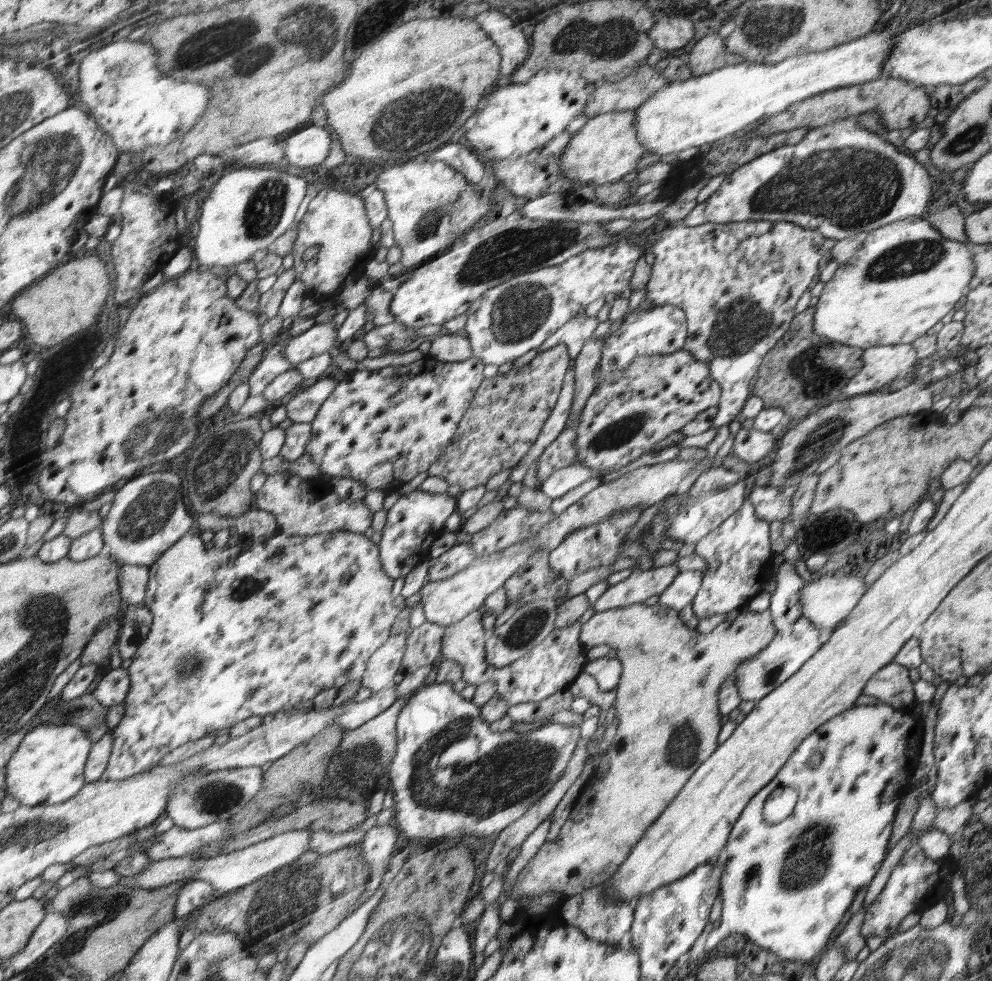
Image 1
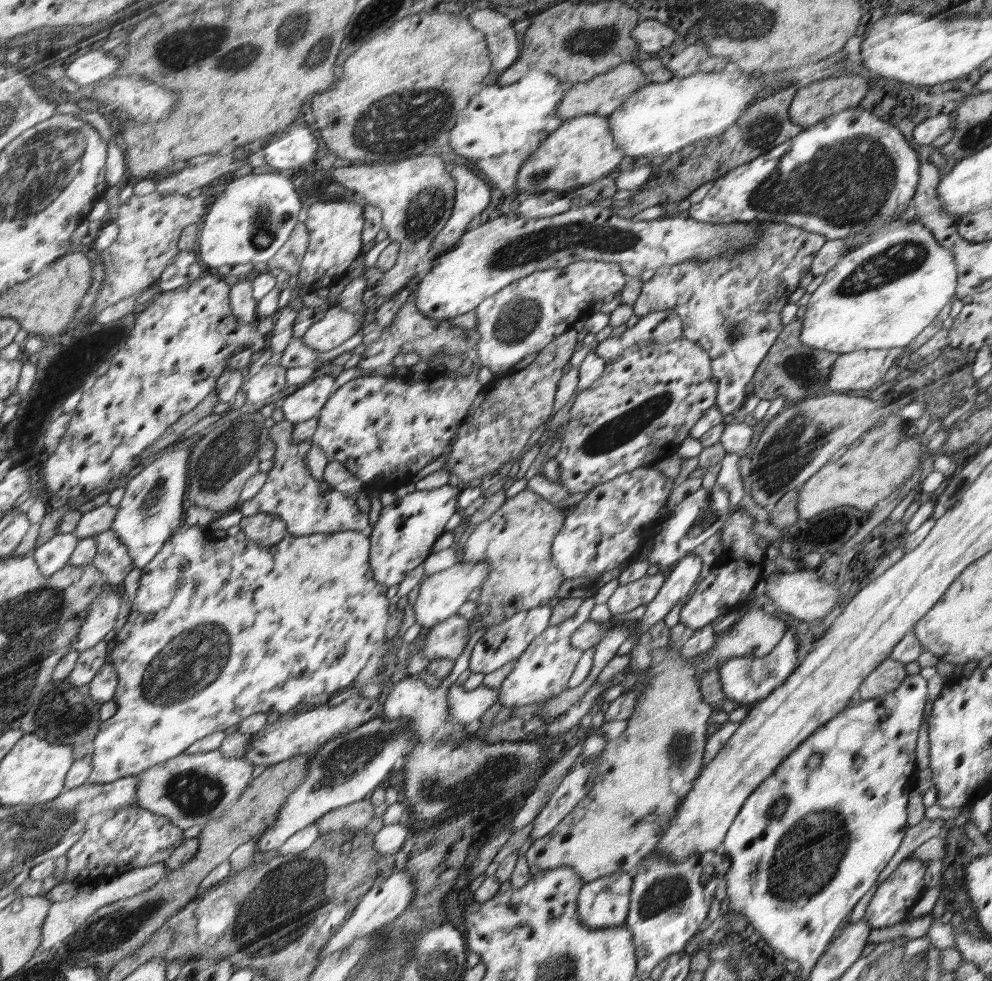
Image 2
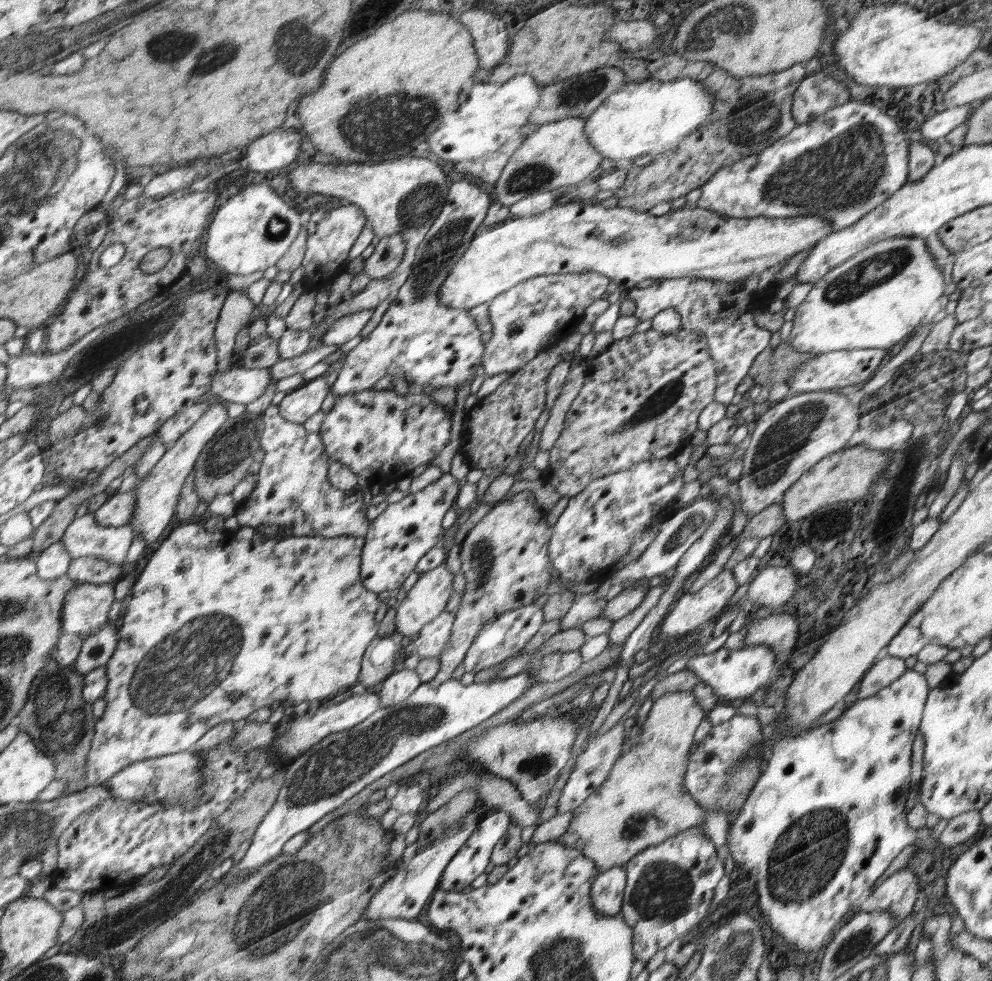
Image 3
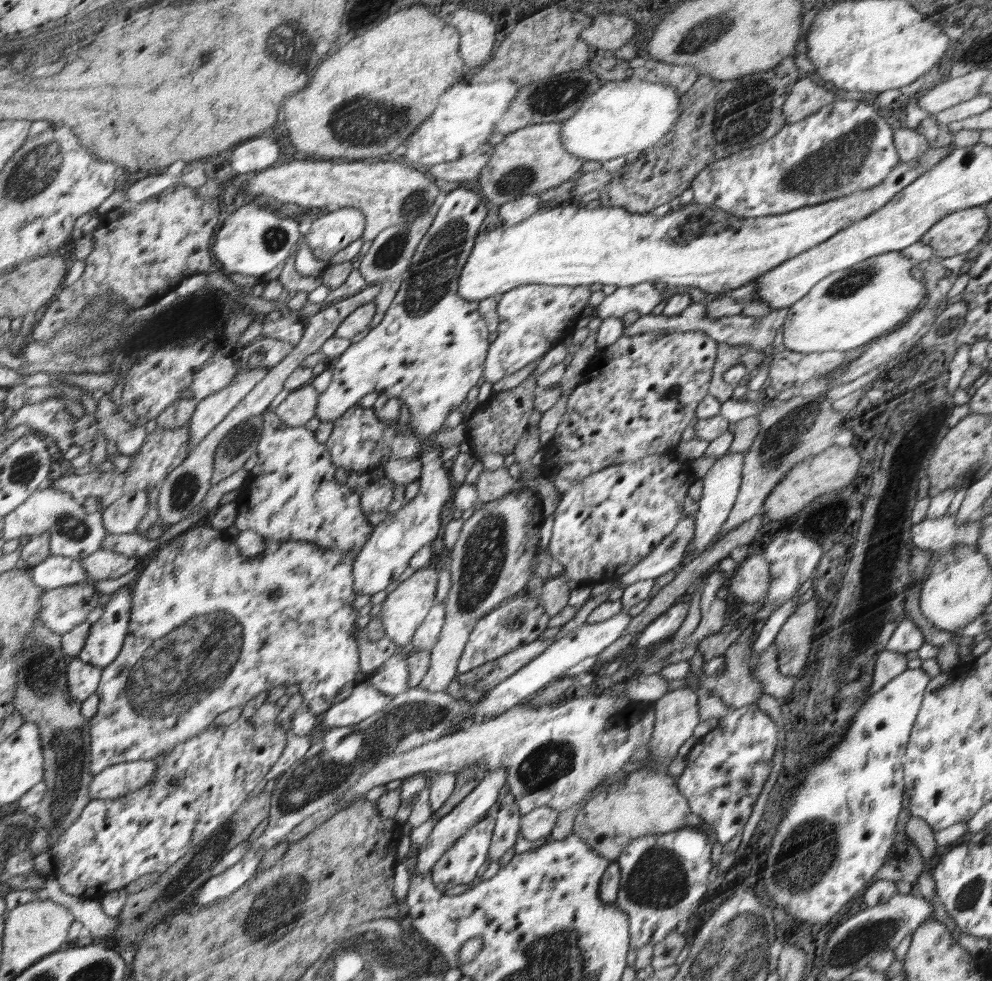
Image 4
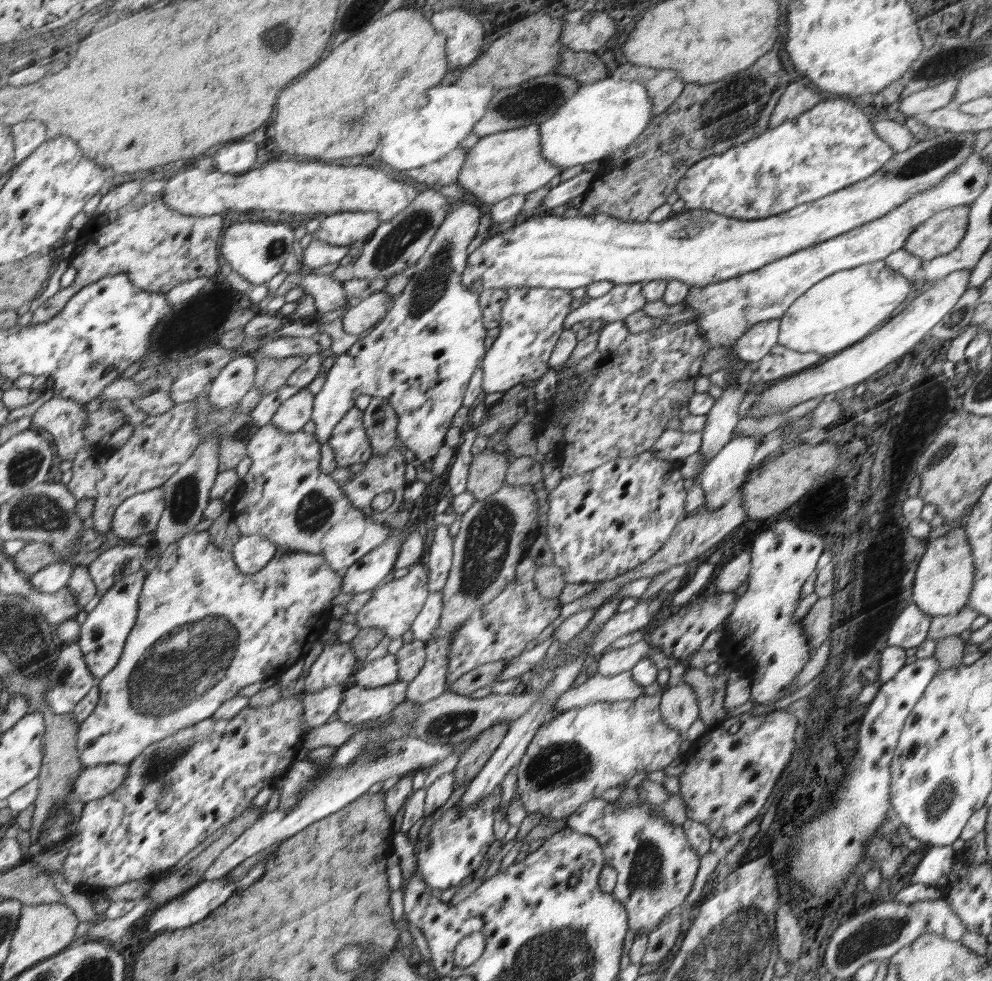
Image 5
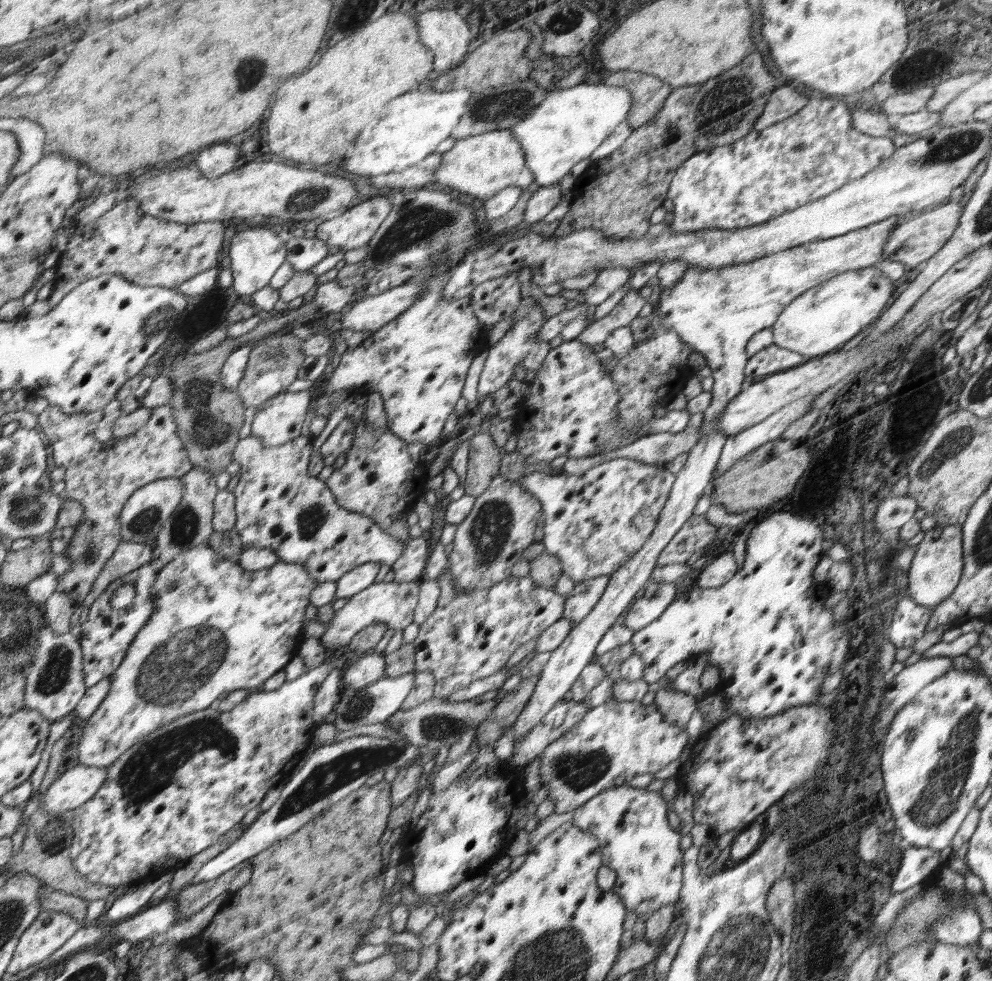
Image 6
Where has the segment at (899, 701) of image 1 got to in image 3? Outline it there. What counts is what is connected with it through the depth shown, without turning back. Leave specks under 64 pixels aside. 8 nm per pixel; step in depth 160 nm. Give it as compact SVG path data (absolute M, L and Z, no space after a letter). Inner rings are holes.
M881 656L881 659L866 672L859 683L860 689L857 699L864 700L874 696L880 689L892 684L906 671L904 659L894 656Z

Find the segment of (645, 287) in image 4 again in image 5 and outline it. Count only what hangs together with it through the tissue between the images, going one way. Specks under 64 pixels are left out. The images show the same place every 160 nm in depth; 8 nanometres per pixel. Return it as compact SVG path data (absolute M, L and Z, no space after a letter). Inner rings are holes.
M642 283L615 284L608 294L592 298L590 302L574 310L574 313L566 318L564 327L568 330L588 318L608 323L624 321L626 317L642 310L647 303L645 296L642 295Z

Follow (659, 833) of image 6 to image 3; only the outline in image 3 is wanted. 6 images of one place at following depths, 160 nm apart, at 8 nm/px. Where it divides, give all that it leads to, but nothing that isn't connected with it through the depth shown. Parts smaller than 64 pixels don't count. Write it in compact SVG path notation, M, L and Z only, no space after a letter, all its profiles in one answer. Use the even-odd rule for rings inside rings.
M692 827L666 839L664 843L648 847L624 865L627 879L620 915L632 926L634 952L638 960L648 962L658 950L664 950L674 938L682 938L684 934L688 934L708 914L714 888L724 874L724 863L718 860L716 854L716 846L705 832Z

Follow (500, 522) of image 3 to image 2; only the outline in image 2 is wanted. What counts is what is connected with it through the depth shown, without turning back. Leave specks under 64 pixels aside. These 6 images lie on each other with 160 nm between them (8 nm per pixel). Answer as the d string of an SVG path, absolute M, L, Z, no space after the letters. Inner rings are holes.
M526 488L514 497L506 499L506 502L494 511L494 514L484 522L477 524L464 547L464 562L487 562L489 575L485 576L484 583L479 589L479 597L475 600L477 609L475 615L469 620L470 635L479 628L490 628L500 624L509 616L516 615L522 610L530 610L540 605L548 605L548 600L556 596L556 590L562 584L562 574L558 568L550 566L548 562L553 559L550 556L550 546L559 534L562 524L565 524L567 516L564 516L564 507L559 504L546 502L540 494Z

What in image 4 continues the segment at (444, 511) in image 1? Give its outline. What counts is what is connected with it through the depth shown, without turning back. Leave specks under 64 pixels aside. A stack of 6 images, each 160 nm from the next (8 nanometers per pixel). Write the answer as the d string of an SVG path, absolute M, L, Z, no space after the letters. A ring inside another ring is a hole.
M428 444L422 446L422 454L418 458L421 474L418 478L420 488L417 495L396 513L390 513L385 521L374 527L370 540L367 540L360 554L355 558L354 589L358 592L373 595L384 590L408 568L412 556L424 545L430 545L437 537L438 530L445 523L442 508L452 496L451 477L447 465L440 458L440 452L441 450L436 450L436 446L428 446Z

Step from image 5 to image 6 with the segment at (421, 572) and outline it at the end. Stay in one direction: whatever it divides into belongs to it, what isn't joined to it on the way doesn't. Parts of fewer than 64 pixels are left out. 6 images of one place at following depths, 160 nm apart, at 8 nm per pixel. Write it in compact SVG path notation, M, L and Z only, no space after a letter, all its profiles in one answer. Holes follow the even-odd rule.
M420 577L419 580L406 583L394 581L372 583L357 595L350 597L346 604L334 613L319 641L322 641L326 650L344 649L358 632L365 631L366 627L374 623L386 623L390 629L404 631L404 628L413 622L414 611L420 602L421 583Z

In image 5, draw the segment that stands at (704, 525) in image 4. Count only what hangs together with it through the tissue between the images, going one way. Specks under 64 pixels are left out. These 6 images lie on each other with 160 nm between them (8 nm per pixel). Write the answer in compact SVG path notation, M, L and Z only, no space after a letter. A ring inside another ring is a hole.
M760 435L733 437L729 444L709 460L700 472L708 511L718 510L742 486L747 470L760 446Z

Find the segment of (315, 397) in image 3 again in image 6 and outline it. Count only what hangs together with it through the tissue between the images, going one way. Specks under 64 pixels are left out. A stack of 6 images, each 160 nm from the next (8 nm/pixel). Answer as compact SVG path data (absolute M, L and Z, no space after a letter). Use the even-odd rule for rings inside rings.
M307 389L299 392L280 393L275 400L268 400L258 408L254 420L252 420L251 436L261 436L266 447L278 447L294 440L301 435L306 412L309 410L312 399L313 393Z

